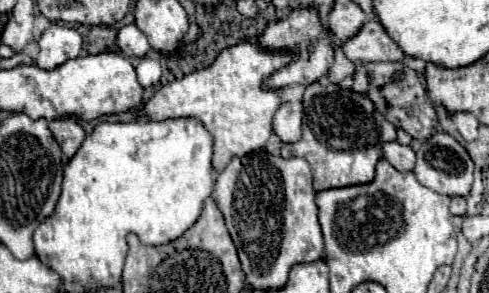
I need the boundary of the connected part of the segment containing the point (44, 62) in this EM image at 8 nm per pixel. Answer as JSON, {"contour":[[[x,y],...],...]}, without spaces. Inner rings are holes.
{"contour":[[[50,24],[40,40],[40,54],[36,66],[42,70],[54,70],[70,58],[78,58],[82,50],[82,36],[68,24]]]}

